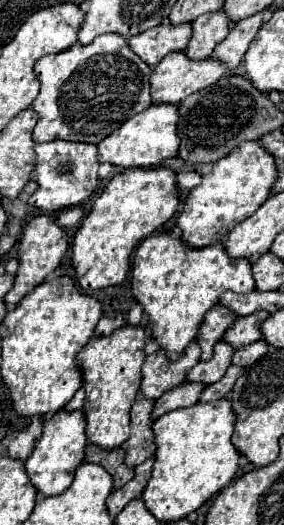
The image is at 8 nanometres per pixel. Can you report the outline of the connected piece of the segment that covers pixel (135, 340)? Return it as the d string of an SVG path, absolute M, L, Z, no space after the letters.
M121 326L109 336L93 336L85 348L79 352L77 360L83 370L83 388L87 392L85 396L85 418L87 418L87 440L101 446L101 448L119 448L129 436L129 412L131 404L139 396L141 388L141 364L145 360L145 342L147 342L147 332L143 326Z

